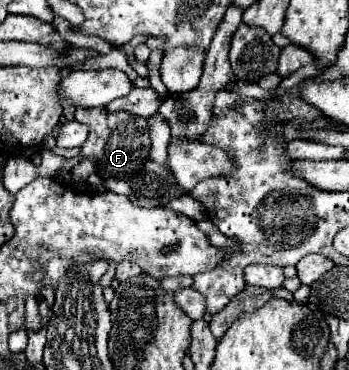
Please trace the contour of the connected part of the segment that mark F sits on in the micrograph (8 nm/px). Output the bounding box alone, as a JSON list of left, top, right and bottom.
[75,107,151,181]

